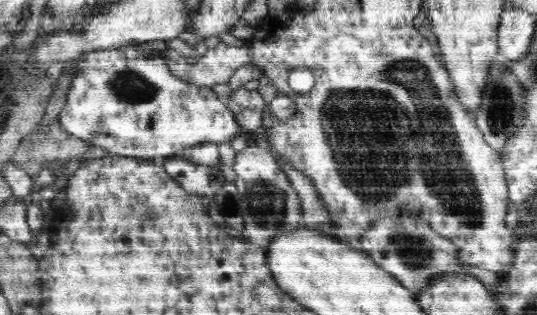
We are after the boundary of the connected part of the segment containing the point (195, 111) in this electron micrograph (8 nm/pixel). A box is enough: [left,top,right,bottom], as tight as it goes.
[58,46,348,242]

